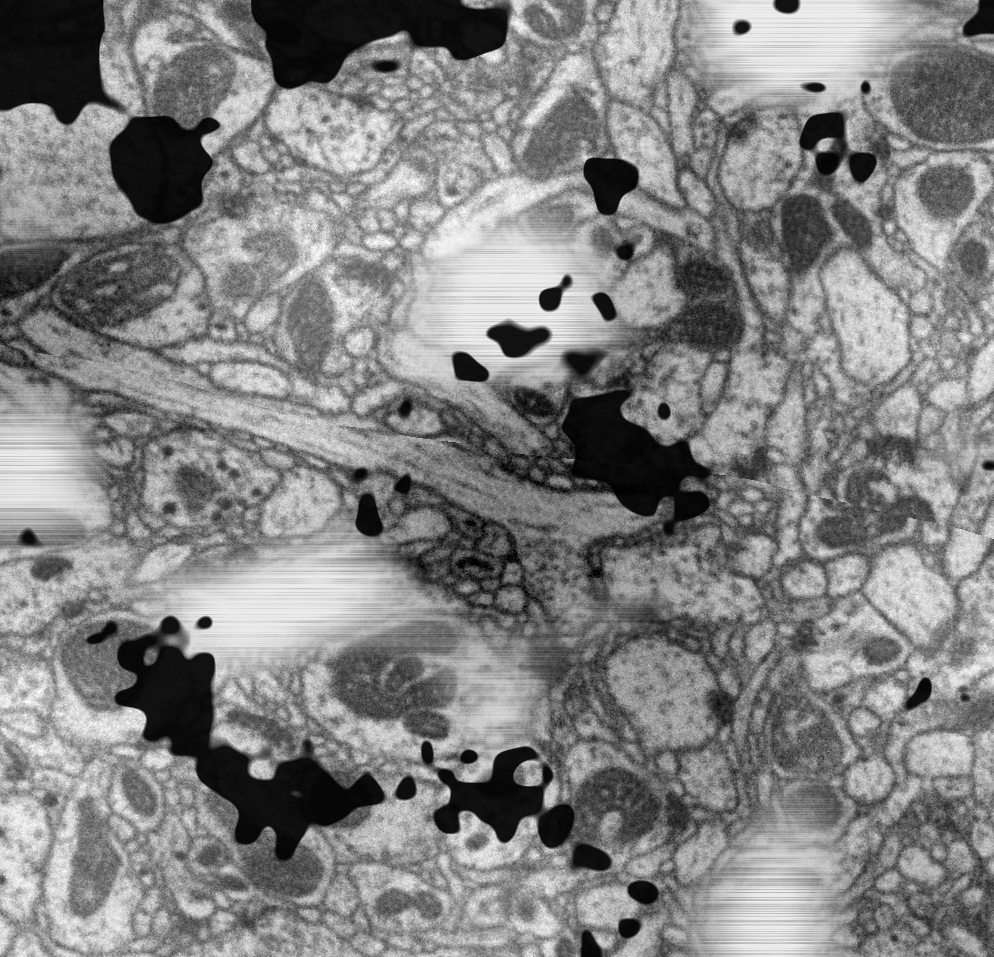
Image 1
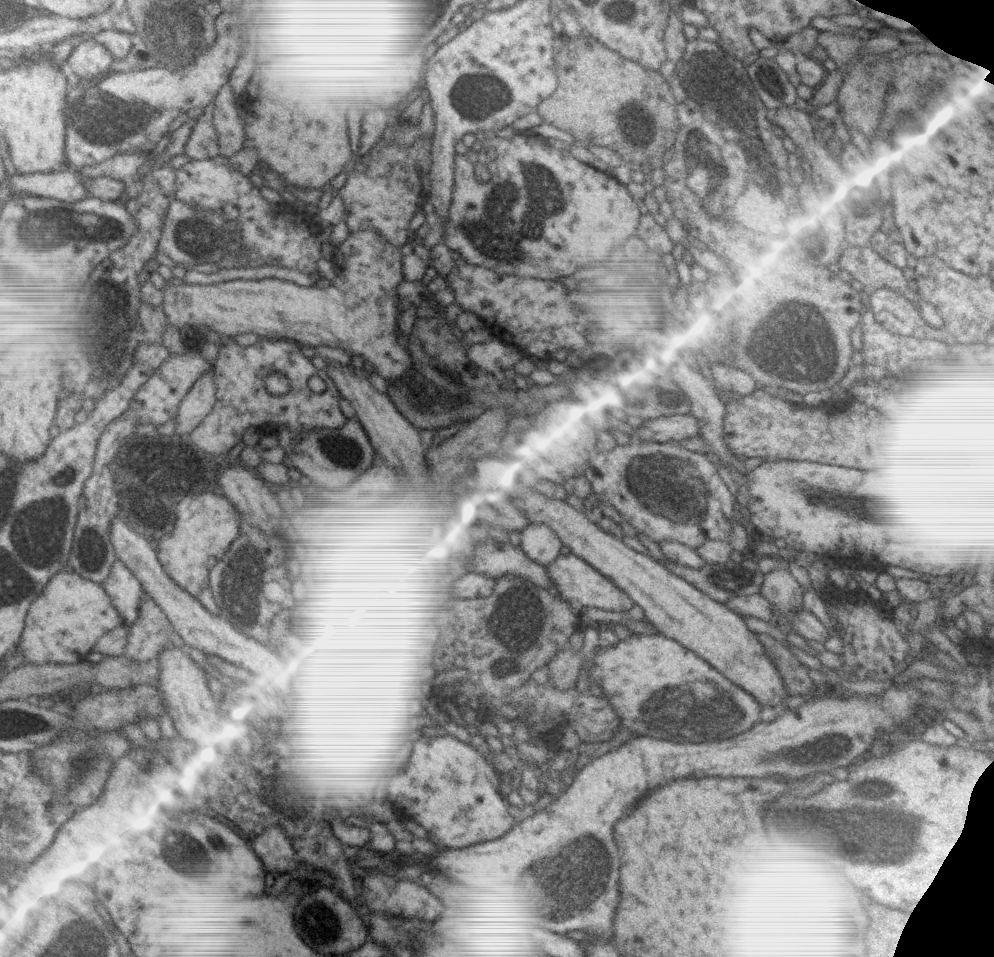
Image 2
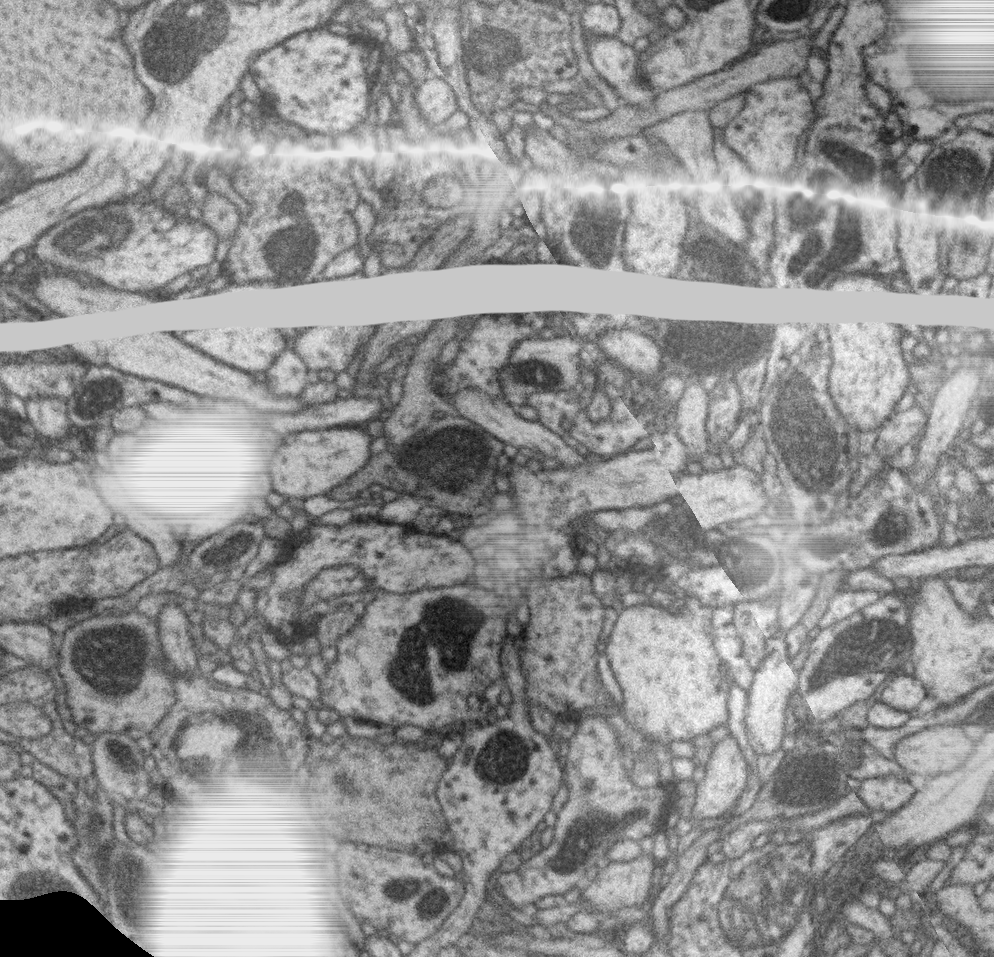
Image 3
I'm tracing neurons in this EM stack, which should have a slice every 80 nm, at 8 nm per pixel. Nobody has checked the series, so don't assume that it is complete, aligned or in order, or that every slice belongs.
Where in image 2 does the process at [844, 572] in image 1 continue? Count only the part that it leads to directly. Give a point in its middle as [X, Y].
[69, 185]

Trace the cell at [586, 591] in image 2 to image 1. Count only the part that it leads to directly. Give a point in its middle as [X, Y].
[254, 378]

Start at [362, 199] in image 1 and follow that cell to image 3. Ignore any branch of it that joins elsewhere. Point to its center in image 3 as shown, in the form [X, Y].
[436, 102]

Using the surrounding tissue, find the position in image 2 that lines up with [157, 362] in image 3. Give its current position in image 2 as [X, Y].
[664, 592]

